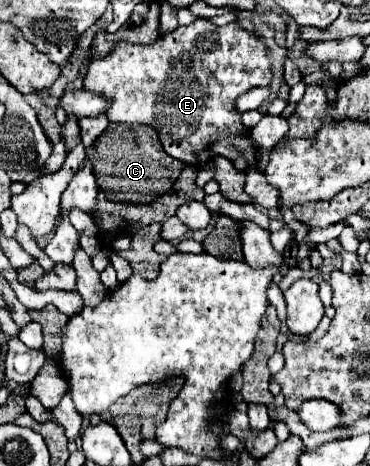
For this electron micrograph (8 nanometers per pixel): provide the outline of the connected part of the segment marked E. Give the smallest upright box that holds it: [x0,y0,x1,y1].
[85,19,277,209]

